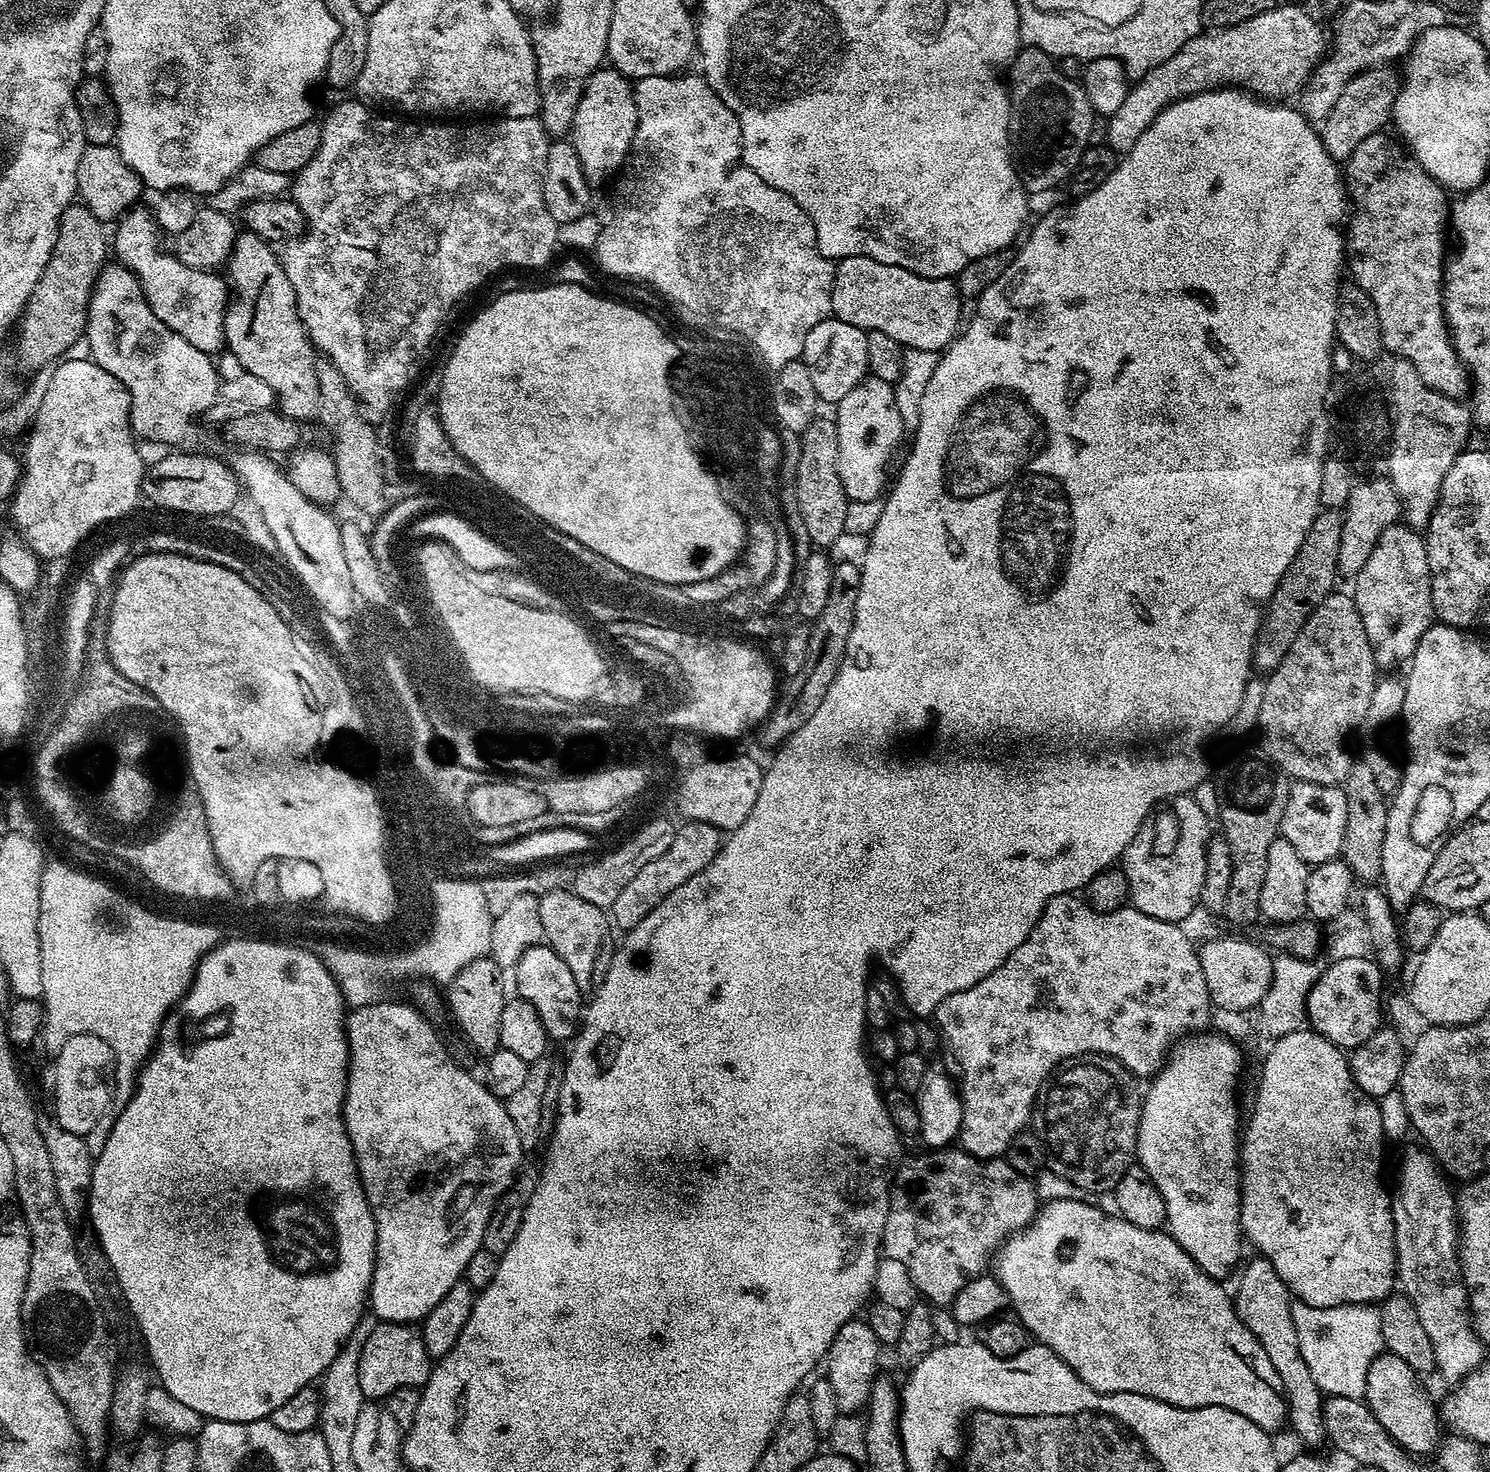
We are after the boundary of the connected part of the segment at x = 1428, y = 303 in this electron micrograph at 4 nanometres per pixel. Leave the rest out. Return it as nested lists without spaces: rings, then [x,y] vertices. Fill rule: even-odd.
[[[1377,134],[1371,136],[1370,138],[1362,138],[1362,142],[1358,142],[1358,146],[1354,146],[1354,150],[1350,155],[1348,155],[1348,159],[1346,163],[1343,165],[1342,168],[1342,180],[1343,183],[1346,185],[1346,196],[1347,199],[1350,201],[1350,219],[1347,221],[1346,224],[1346,268],[1347,271],[1350,273],[1352,271],[1351,279],[1360,287],[1361,290],[1364,291],[1365,294],[1368,295],[1370,298],[1370,302],[1374,302],[1374,310],[1378,310],[1378,322],[1380,323],[1380,329],[1382,330],[1382,342],[1384,343],[1385,349],[1390,353],[1393,352],[1391,355],[1393,357],[1399,358],[1401,360],[1405,360],[1406,362],[1410,362],[1414,366],[1414,370],[1418,370],[1418,374],[1422,378],[1422,382],[1426,382],[1426,386],[1430,386],[1434,390],[1438,390],[1442,394],[1446,394],[1447,396],[1455,396],[1457,398],[1463,397],[1469,391],[1470,388],[1470,377],[1468,375],[1468,369],[1465,368],[1464,363],[1460,361],[1460,356],[1456,353],[1456,347],[1452,344],[1452,338],[1448,330],[1448,321],[1444,319],[1444,269],[1446,267],[1446,255],[1444,256],[1444,228],[1446,232],[1446,225],[1449,223],[1450,220],[1450,200],[1449,197],[1444,197],[1446,195],[1445,189],[1436,181],[1436,179],[1431,176],[1430,174],[1426,174],[1422,170],[1422,166],[1418,161],[1415,160],[1412,155],[1410,155],[1407,147],[1403,143],[1397,142],[1395,139],[1394,141],[1391,140],[1390,137],[1384,136],[1385,134]]]

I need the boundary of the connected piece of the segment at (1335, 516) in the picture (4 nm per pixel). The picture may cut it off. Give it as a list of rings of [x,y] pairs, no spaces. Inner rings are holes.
[[[1324,510],[1317,515],[1316,521],[1310,526],[1290,570],[1281,578],[1276,593],[1266,605],[1264,619],[1252,651],[1252,666],[1257,673],[1271,674],[1280,665],[1282,658],[1286,658],[1290,646],[1294,646],[1294,638],[1298,638],[1302,626],[1308,621],[1308,615],[1325,598],[1332,595],[1337,587],[1336,563],[1343,525],[1344,516],[1339,511]]]

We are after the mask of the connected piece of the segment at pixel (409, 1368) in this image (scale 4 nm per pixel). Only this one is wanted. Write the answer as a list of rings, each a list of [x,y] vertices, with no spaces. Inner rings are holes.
[[[380,1322],[375,1325],[362,1346],[360,1355],[360,1373],[358,1382],[365,1397],[380,1396],[387,1398],[392,1391],[399,1387],[414,1387],[419,1389],[428,1381],[430,1357],[424,1337],[416,1332],[411,1323]]]

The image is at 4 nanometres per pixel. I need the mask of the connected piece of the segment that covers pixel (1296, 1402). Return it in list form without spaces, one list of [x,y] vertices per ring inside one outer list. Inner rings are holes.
[[[1256,1259],[1243,1265],[1245,1268],[1240,1276],[1240,1285],[1236,1292],[1234,1288],[1236,1316],[1250,1330],[1250,1334],[1262,1342],[1262,1350],[1266,1350],[1274,1370],[1278,1370],[1278,1378],[1282,1378],[1284,1398],[1288,1401],[1287,1427],[1292,1427],[1300,1435],[1304,1446],[1316,1450],[1326,1440],[1324,1400],[1320,1387],[1314,1382],[1314,1374],[1310,1374],[1310,1366],[1306,1366],[1306,1358],[1302,1358],[1302,1350],[1298,1346],[1298,1334],[1292,1317],[1294,1300],[1270,1261]]]

